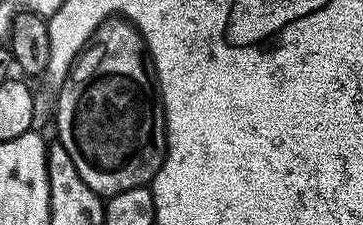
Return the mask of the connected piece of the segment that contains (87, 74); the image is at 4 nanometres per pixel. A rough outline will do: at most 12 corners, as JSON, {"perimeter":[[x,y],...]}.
{"perimeter":[[106,18],[57,98],[95,193],[152,183],[165,108],[145,37]]}

